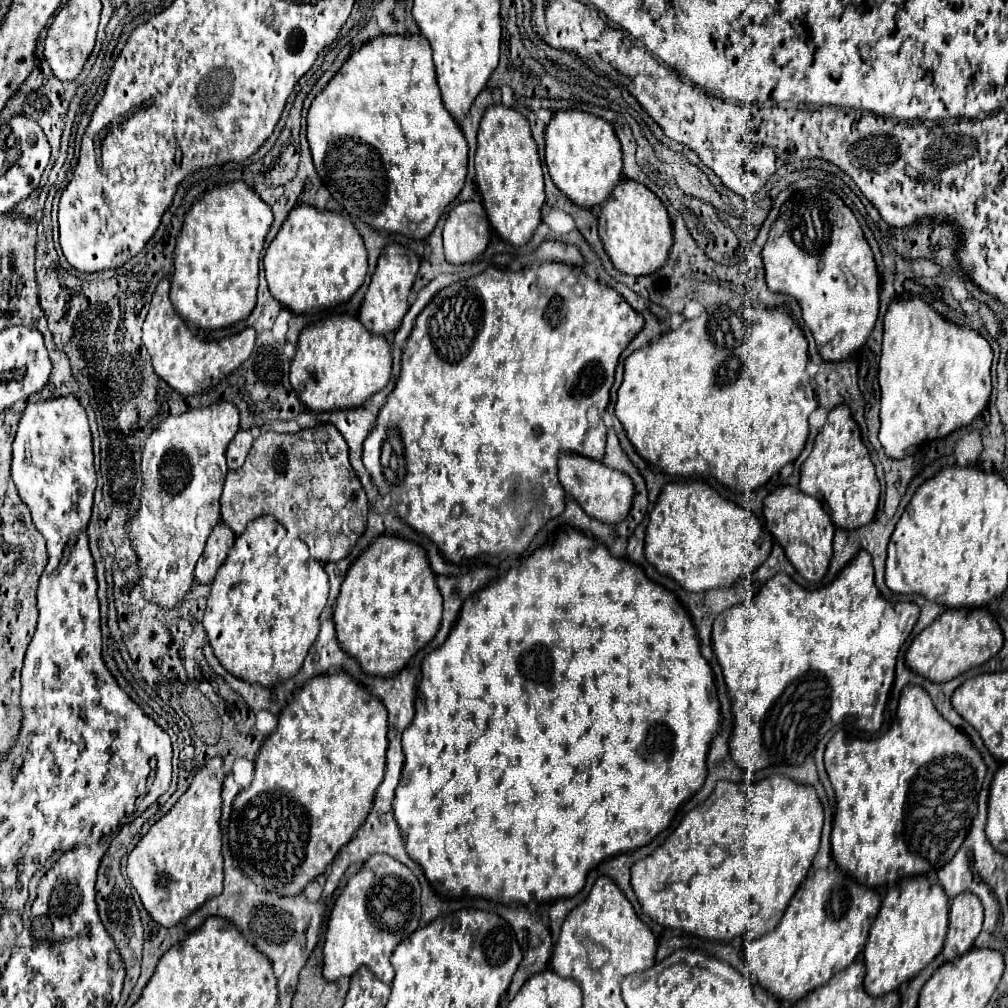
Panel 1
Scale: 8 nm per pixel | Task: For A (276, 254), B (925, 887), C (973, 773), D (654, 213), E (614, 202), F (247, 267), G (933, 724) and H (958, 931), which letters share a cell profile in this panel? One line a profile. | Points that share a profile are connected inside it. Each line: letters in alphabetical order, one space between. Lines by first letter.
A
B
C G
D E
F
H

